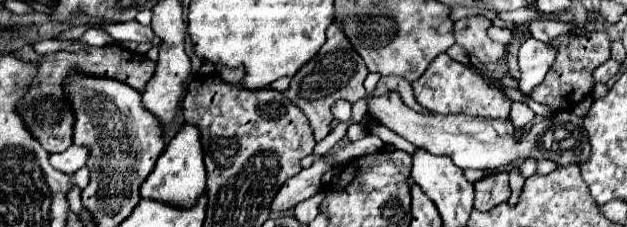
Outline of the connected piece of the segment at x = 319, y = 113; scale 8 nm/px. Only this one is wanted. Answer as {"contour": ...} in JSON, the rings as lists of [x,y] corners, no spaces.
{"contour":[[[329,26],[327,30],[327,42],[319,50],[315,58],[311,58],[291,80],[289,88],[283,92],[295,106],[299,106],[311,120],[311,128],[315,132],[315,140],[321,142],[329,134],[329,122],[333,120],[331,106],[335,100],[345,98],[349,102],[357,102],[359,98],[367,96],[367,90],[363,88],[363,80],[367,78],[369,70],[363,62],[363,58],[353,50],[353,44],[343,32],[343,26]]]}

